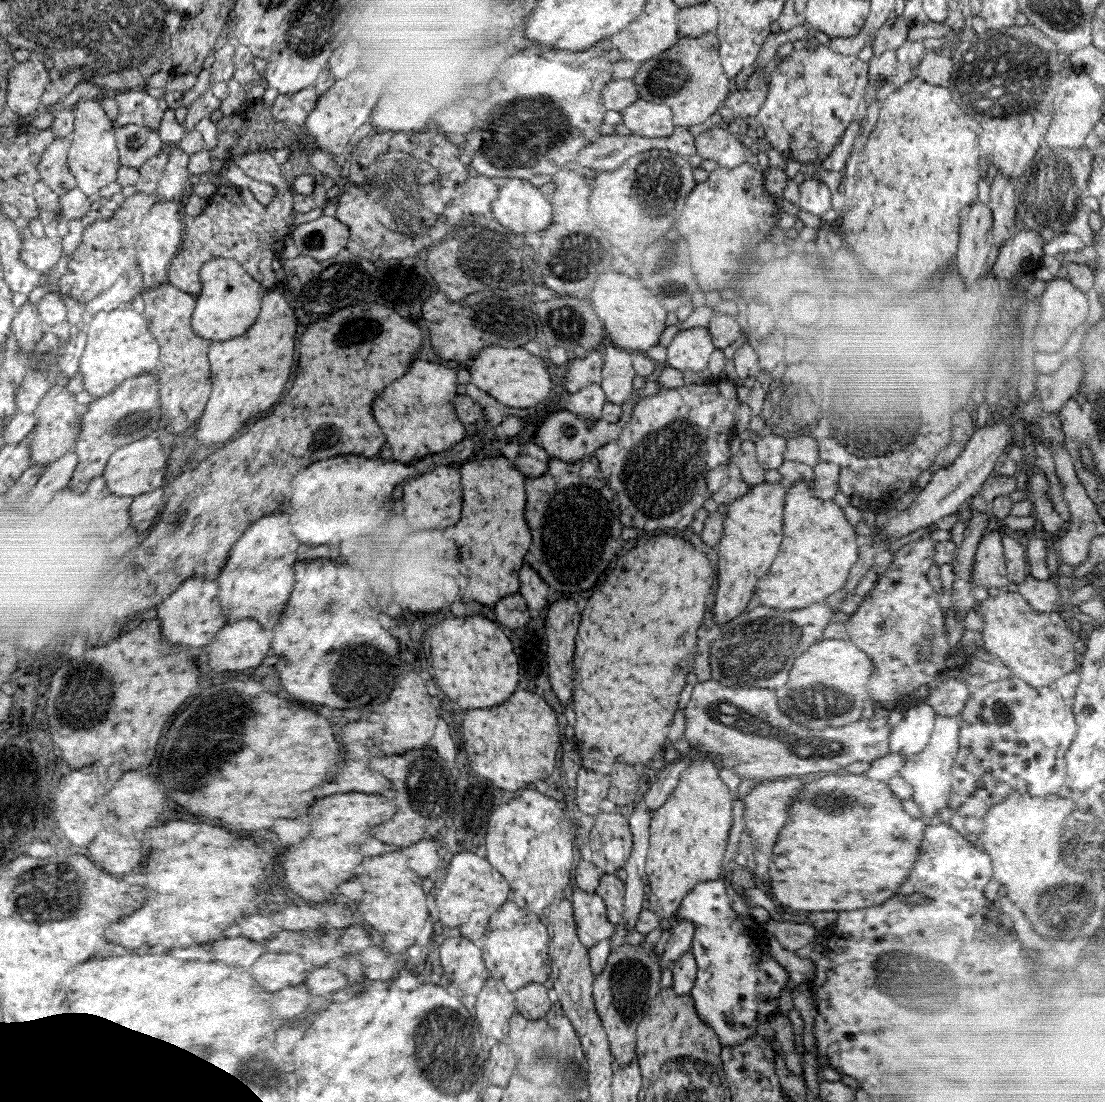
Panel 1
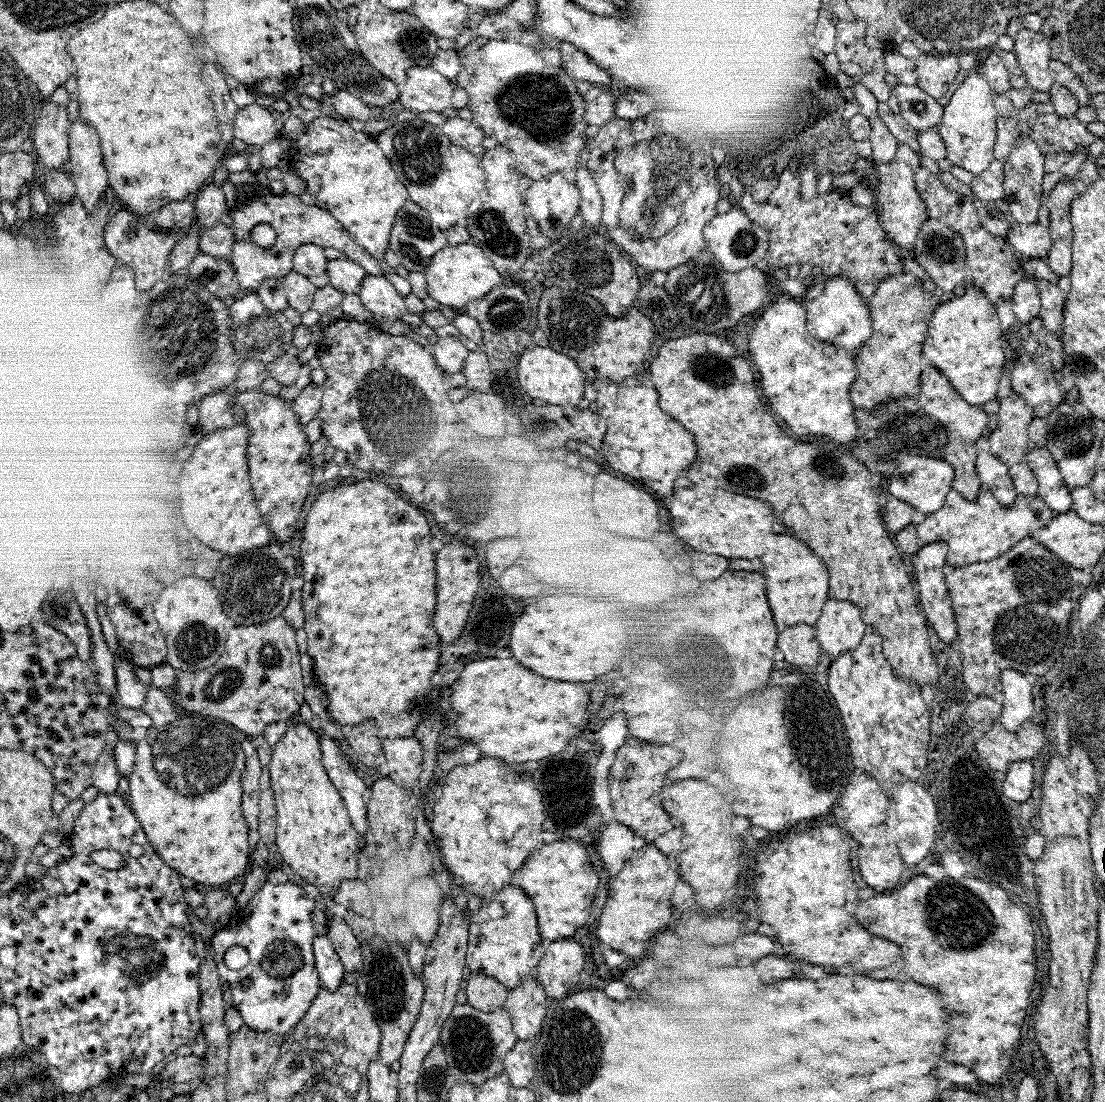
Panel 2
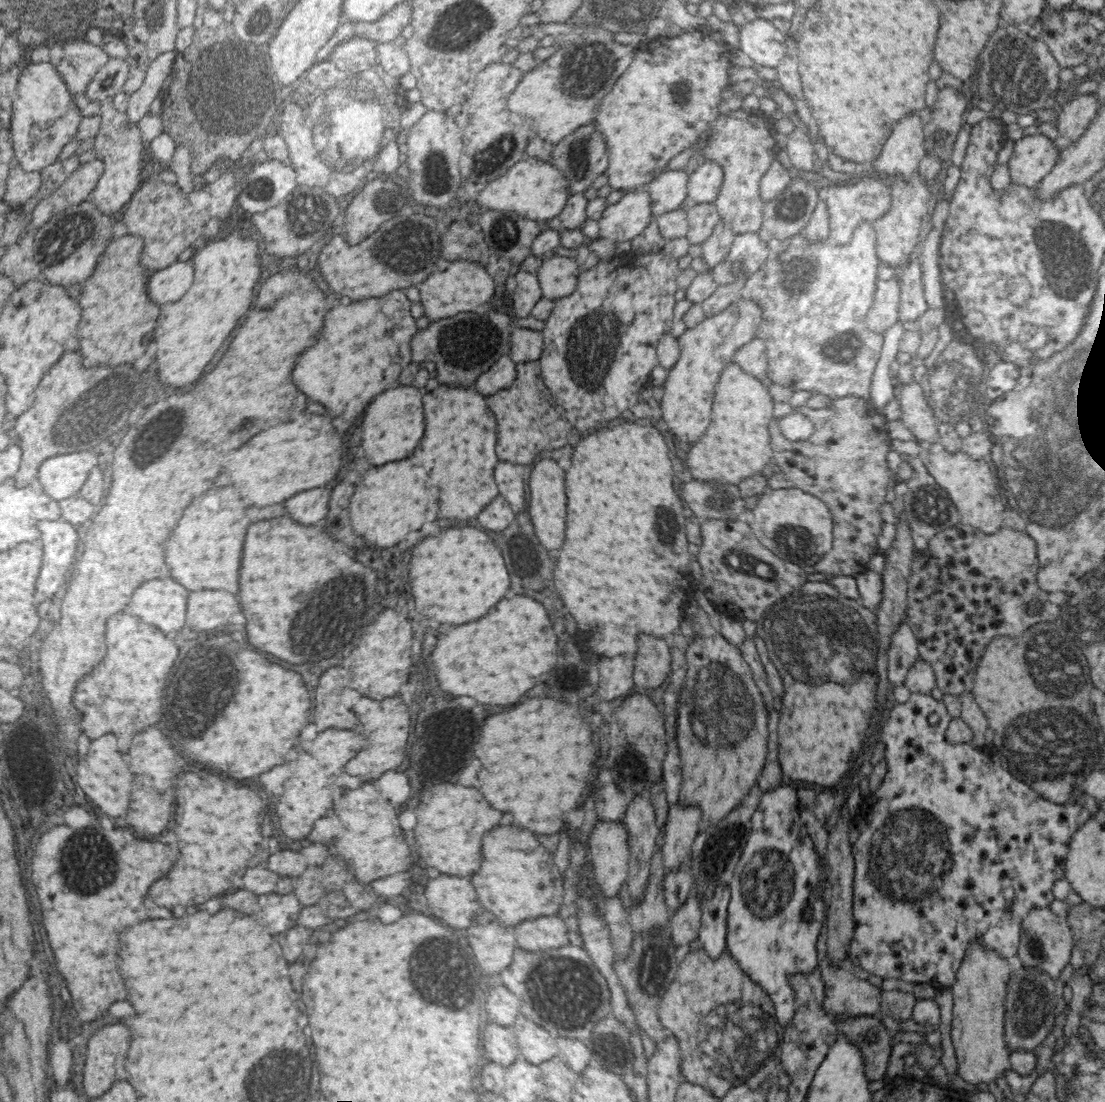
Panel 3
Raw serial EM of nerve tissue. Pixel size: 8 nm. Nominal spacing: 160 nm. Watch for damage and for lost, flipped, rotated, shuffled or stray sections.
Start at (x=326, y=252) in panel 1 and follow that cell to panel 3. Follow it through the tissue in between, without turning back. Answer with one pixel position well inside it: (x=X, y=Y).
(x=266, y=186)

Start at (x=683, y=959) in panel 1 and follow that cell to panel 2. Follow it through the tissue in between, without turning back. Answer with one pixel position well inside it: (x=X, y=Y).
(x=328, y=969)

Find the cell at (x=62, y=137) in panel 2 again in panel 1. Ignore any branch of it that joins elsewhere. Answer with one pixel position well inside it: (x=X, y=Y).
(x=1002, y=196)

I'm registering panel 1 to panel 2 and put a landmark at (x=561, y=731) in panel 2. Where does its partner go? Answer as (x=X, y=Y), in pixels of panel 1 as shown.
(x=482, y=759)

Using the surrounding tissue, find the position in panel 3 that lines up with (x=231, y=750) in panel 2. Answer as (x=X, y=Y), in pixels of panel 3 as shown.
(x=785, y=640)

